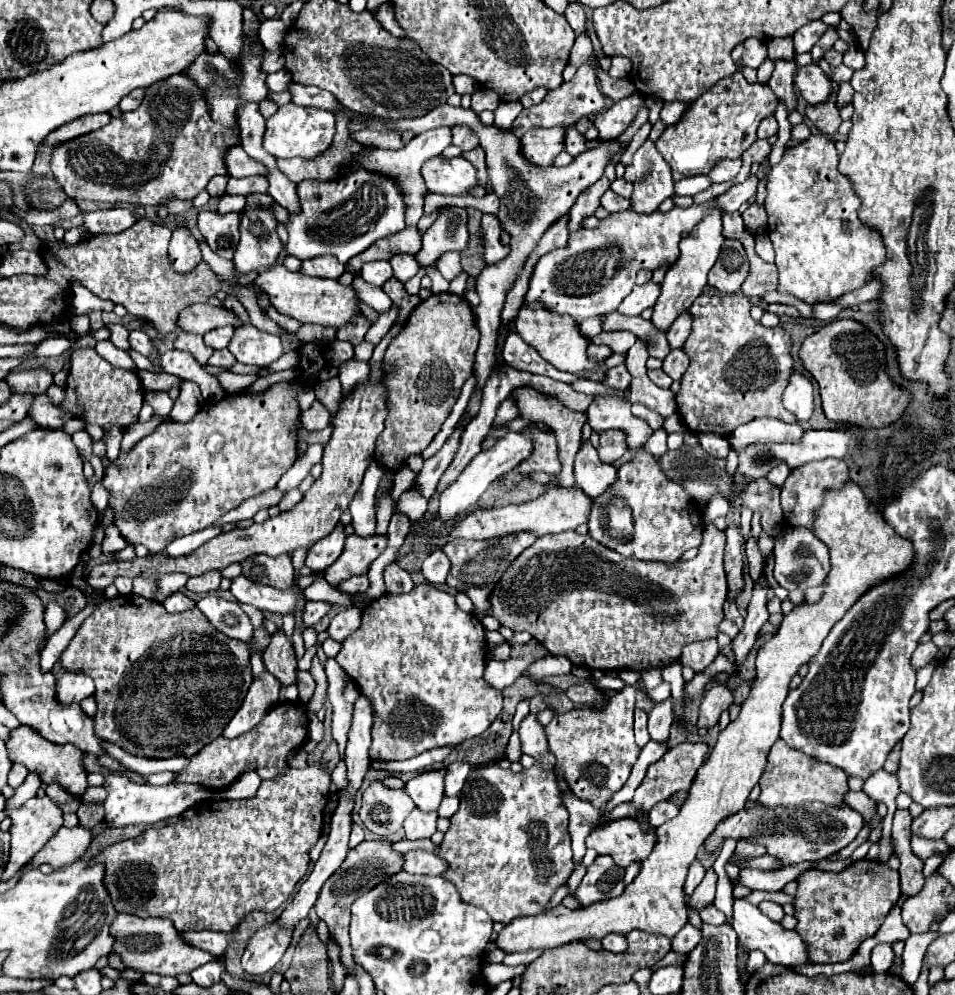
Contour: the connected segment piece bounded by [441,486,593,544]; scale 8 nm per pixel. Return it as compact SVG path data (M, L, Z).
M577 486L571 488L553 488L539 498L525 502L525 504L507 504L499 508L477 508L469 512L463 520L459 520L447 540L441 544L455 540L455 538L473 538L473 540L489 540L497 536L505 536L511 532L537 532L539 536L543 534L553 534L553 532L565 532L565 530L575 530L579 524L587 524L589 518L589 504L593 504L591 496L585 496L579 492Z

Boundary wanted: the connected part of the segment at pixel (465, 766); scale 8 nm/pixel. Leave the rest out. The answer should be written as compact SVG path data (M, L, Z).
M453 762L453 764L449 764L447 776L445 776L445 796L459 796L469 770L471 770L469 762Z

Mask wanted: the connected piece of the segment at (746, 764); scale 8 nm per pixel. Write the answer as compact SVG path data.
M847 480L839 490L825 490L819 510L813 514L813 534L831 550L831 572L827 576L827 590L817 604L795 606L777 630L777 634L765 642L757 652L757 680L751 686L747 700L741 704L739 720L731 722L711 750L707 762L697 772L693 786L681 806L677 818L657 828L657 844L653 852L641 862L641 872L617 898L603 900L579 910L557 906L537 916L513 918L497 936L495 944L503 952L527 952L557 948L571 940L603 940L607 934L627 934L631 930L643 930L649 934L661 934L673 940L673 936L687 922L685 912L685 878L687 866L695 860L697 848L713 832L713 828L727 816L745 808L751 788L759 782L767 750L779 738L781 706L789 692L791 676L797 674L801 664L807 664L815 656L831 632L833 624L855 604L857 596L869 590L873 584L895 576L913 558L911 542L895 534L895 530L881 518L879 512L871 512L871 504L861 492L859 484Z

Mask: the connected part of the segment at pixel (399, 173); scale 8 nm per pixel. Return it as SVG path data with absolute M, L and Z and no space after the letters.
M435 128L435 130L427 130L427 132L421 132L417 134L407 146L403 146L401 150L375 150L373 154L367 156L355 156L347 166L343 166L341 170L347 172L349 168L369 168L373 172L381 172L381 174L387 174L387 176L393 176L401 190L403 190L403 196L405 196L405 202L407 202L407 212L405 212L405 222L407 226L415 226L419 222L419 218L423 216L423 194L425 194L425 182L423 182L423 176L419 174L421 170L421 164L433 156L439 156L447 146L451 144L451 128Z

